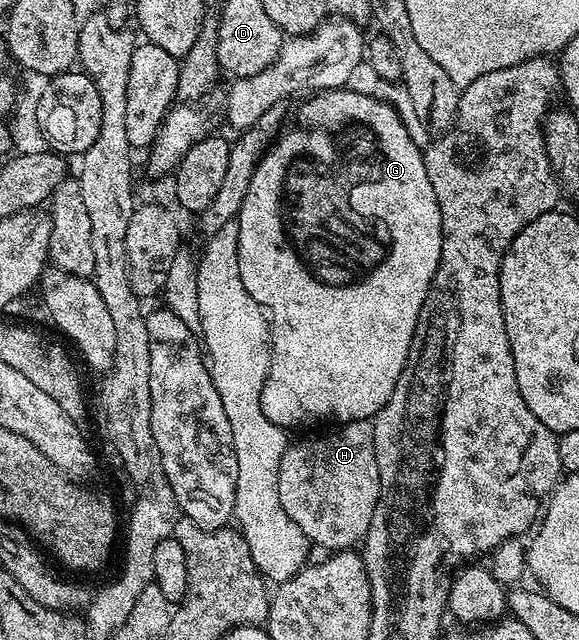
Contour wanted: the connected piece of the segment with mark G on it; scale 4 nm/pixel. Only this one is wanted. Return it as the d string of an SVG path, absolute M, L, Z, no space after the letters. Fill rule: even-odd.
M351 89L321 90L312 93L308 102L300 104L299 111L295 114L299 126L292 130L284 129L256 164L237 217L241 284L245 284L245 292L249 292L249 296L253 296L253 300L257 300L257 304L263 307L271 331L271 367L261 392L261 412L265 412L265 416L273 424L284 428L299 426L302 422L319 422L322 418L336 418L334 421L339 424L374 419L379 409L389 400L405 368L419 313L441 260L441 208L437 204L437 196L433 196L429 172L425 172L421 146L415 143L402 116L389 103L382 102L371 94Z

